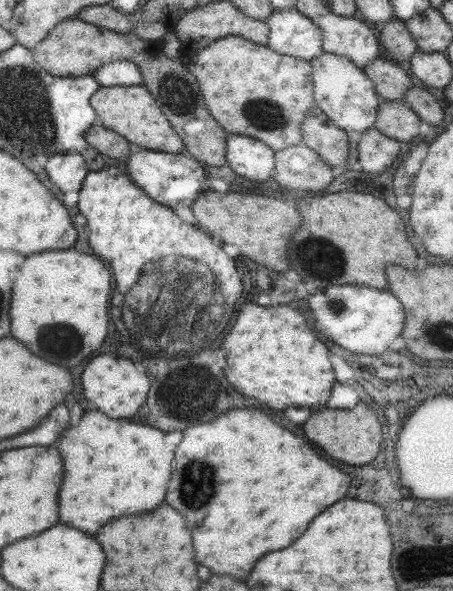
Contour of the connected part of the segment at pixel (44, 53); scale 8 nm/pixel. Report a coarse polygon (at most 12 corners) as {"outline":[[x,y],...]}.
{"outline":[[77,18],[33,47],[51,76],[135,63],[190,156],[226,163],[227,133],[159,42]]}

